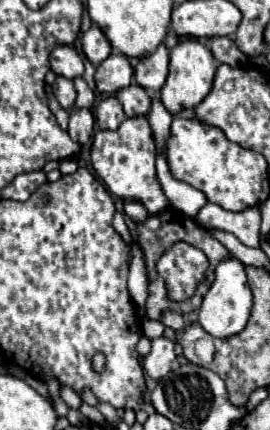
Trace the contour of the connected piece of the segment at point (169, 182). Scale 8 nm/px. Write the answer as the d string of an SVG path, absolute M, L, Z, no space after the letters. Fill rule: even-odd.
M166 155L156 157L156 171L158 171L158 181L162 185L162 191L166 193L170 205L176 211L186 213L188 217L196 217L198 211L208 203L206 195L170 175L170 169L166 165Z

